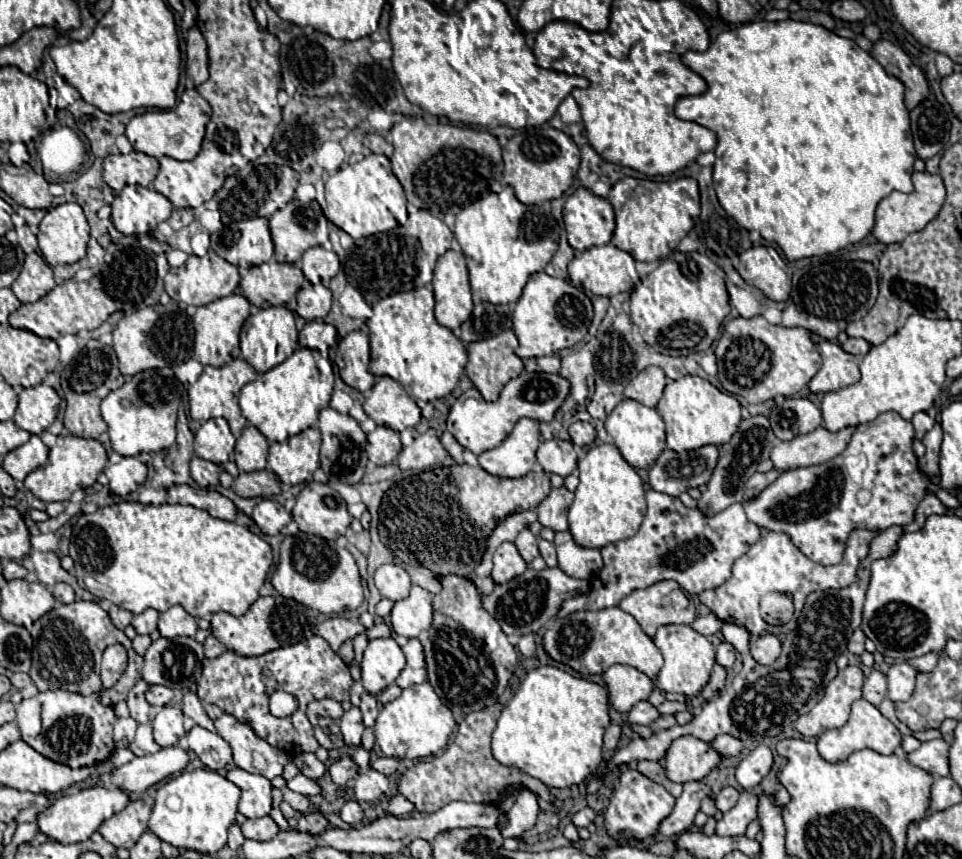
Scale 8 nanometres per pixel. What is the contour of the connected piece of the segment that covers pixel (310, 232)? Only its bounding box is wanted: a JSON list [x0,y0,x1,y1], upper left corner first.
[267,199,329,263]

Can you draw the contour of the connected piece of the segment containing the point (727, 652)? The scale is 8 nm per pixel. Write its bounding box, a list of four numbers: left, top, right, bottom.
[715,641,737,669]

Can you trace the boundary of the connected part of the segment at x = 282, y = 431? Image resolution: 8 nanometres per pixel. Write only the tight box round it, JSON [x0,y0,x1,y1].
[239,347,335,441]

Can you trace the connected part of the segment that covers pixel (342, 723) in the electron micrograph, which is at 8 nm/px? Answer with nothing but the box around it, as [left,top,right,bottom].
[339,707,365,747]

